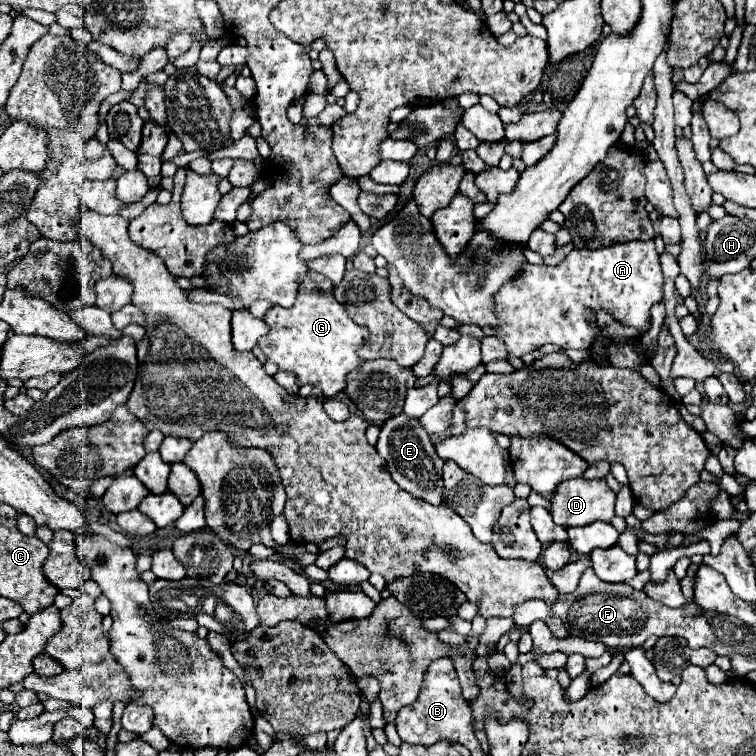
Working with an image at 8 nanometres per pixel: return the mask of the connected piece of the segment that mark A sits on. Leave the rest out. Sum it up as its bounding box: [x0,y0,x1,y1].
[494,240,662,358]

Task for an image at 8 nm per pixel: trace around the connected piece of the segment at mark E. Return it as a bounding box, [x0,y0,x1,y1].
[376,414,444,504]

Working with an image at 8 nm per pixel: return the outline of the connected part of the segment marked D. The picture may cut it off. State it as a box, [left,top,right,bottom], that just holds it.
[552,478,616,526]

